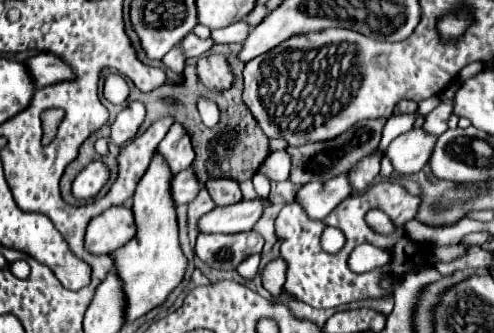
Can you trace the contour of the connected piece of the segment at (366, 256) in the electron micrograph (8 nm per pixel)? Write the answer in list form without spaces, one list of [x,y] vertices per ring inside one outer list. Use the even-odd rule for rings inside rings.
[[[369,243],[355,247],[348,259],[350,269],[356,273],[383,267],[383,263],[389,263],[389,253]]]

